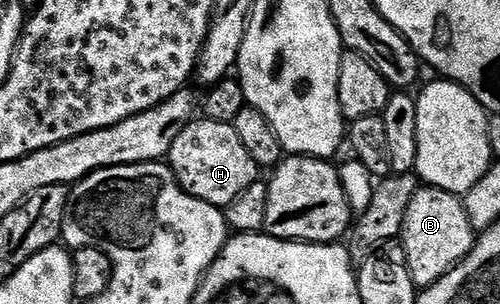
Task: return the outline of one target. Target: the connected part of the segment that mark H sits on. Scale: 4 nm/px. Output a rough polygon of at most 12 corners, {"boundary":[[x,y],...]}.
{"boundary":[[194,119],[167,163],[222,210],[259,176],[233,125]]}

